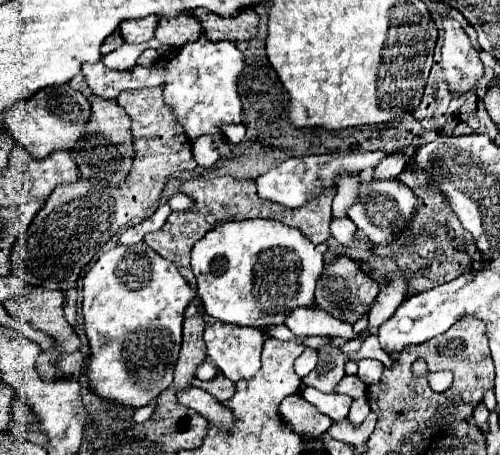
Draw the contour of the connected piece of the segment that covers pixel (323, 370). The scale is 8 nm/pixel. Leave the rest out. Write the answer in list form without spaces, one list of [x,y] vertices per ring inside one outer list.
[[[346,354],[320,358],[316,370],[312,370],[304,378],[304,384],[306,386],[314,386],[320,392],[328,392],[328,394],[336,392],[336,384],[344,378],[344,362],[346,360],[348,360]]]

